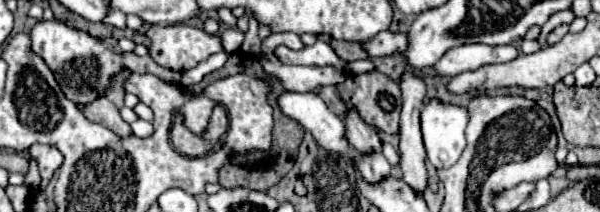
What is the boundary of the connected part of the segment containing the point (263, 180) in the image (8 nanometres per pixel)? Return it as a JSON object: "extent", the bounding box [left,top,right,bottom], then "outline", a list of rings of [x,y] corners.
{"extent":[219,87,305,191],"outline":[[[273,87],[271,93],[269,93],[269,105],[273,107],[273,115],[275,115],[275,129],[273,129],[273,145],[269,151],[247,151],[245,155],[229,155],[225,167],[221,167],[219,171],[219,185],[221,187],[237,187],[237,185],[243,185],[247,189],[257,189],[257,191],[267,191],[269,187],[273,187],[275,183],[279,183],[293,167],[295,159],[297,159],[297,149],[299,149],[299,143],[303,139],[303,133],[305,129],[289,119],[287,115],[281,113],[279,105],[275,103],[277,101],[277,95],[281,95],[285,89],[281,87]]]}

